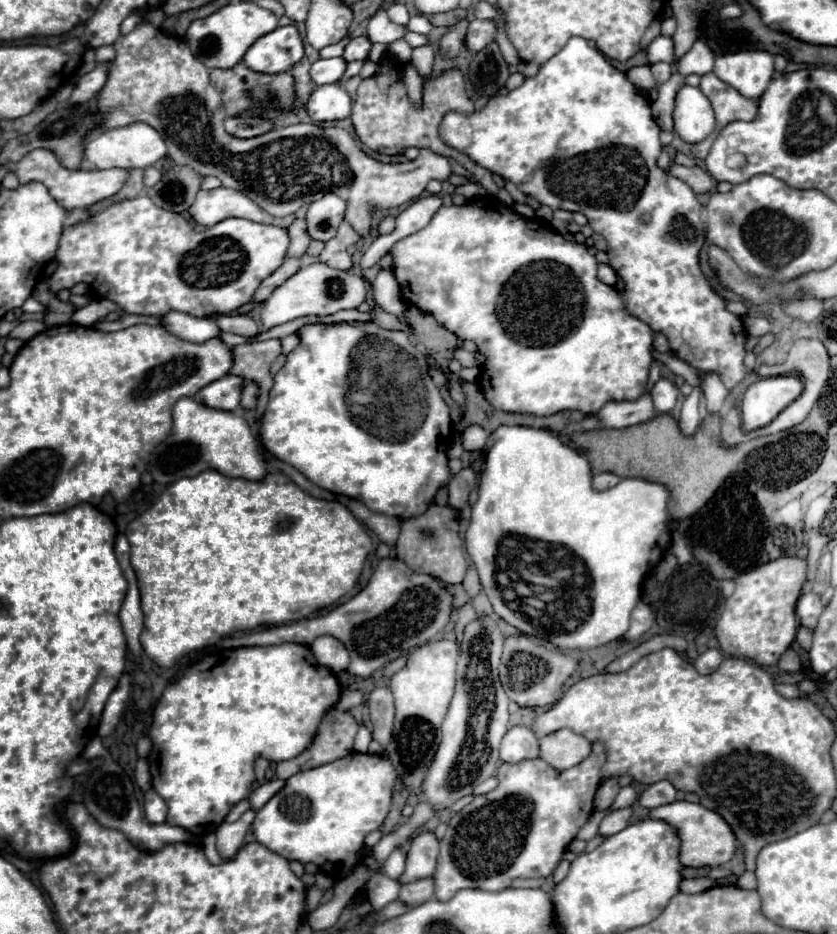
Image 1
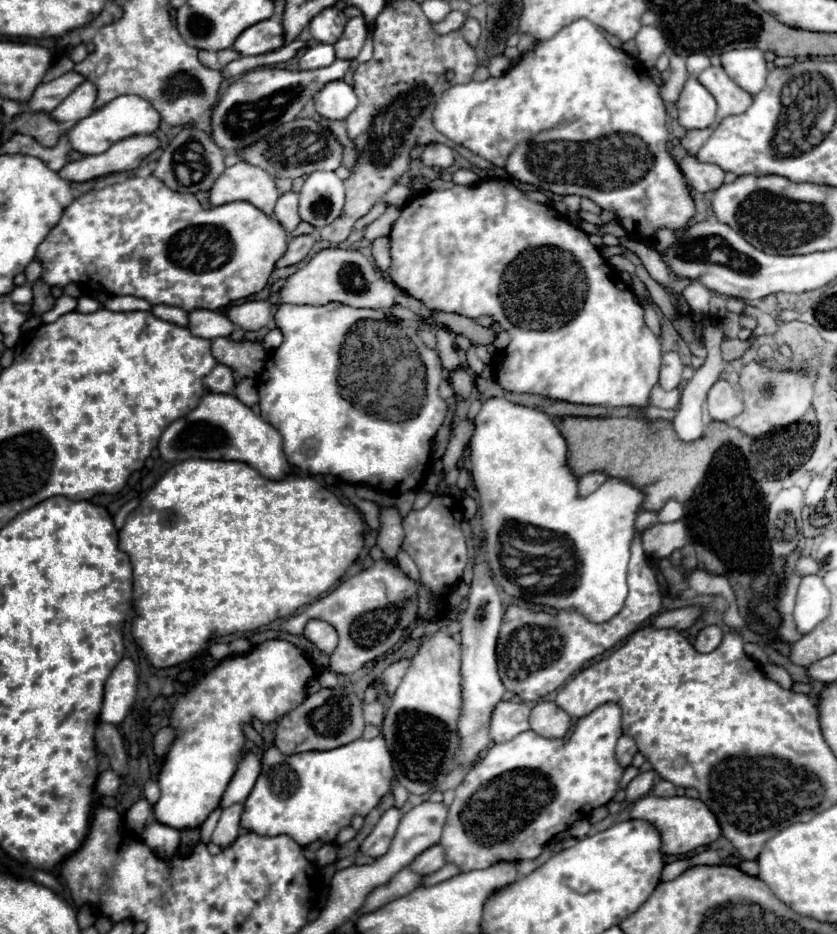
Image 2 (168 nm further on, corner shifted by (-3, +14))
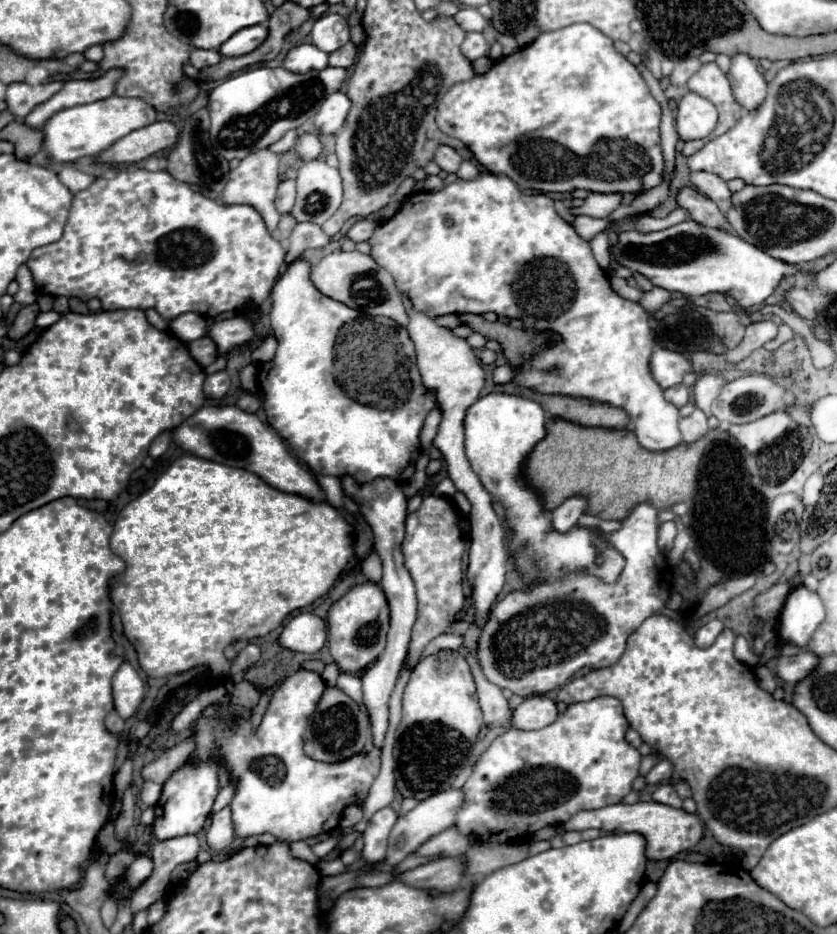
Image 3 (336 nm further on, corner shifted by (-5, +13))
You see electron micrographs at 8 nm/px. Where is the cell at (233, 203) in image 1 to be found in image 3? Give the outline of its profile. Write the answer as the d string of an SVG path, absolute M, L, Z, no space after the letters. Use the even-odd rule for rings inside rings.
M264 149L262 153L252 153L250 157L242 159L238 167L234 167L230 171L230 181L222 193L222 203L232 205L232 203L244 203L254 207L262 219L266 221L266 227L270 231L274 231L278 227L280 215L274 207L274 199L276 199L276 189L280 185L280 177L278 177L278 155L270 153L268 149Z

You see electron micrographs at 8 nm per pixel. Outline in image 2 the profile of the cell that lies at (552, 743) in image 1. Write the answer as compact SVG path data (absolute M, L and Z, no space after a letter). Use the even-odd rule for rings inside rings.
M540 700L530 710L530 728L546 738L562 738L572 726L572 718L554 702Z

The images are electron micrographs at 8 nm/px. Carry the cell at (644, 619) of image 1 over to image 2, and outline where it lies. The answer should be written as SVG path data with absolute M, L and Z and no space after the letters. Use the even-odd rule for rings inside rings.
M640 534L634 536L630 548L630 564L628 564L628 588L630 594L624 602L624 608L608 622L594 624L574 610L558 610L558 612L534 612L522 608L518 604L510 604L504 612L496 656L498 656L498 674L506 690L514 692L524 702L538 702L546 694L554 692L558 686L566 682L574 672L578 672L586 662L604 654L620 644L626 636L636 632L648 618L658 614L660 610L660 592L654 570L648 564L648 556L642 548Z

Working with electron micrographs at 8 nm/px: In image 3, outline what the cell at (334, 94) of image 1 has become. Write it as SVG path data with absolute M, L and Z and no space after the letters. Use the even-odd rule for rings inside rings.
M334 91L326 97L322 103L318 115L316 115L316 127L320 133L338 133L346 121L346 115L352 107L352 101L346 93Z

